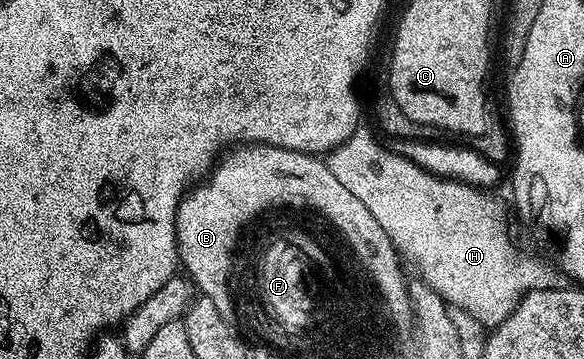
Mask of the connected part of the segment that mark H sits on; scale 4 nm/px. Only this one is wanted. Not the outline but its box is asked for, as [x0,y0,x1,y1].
[327,128,562,328]

